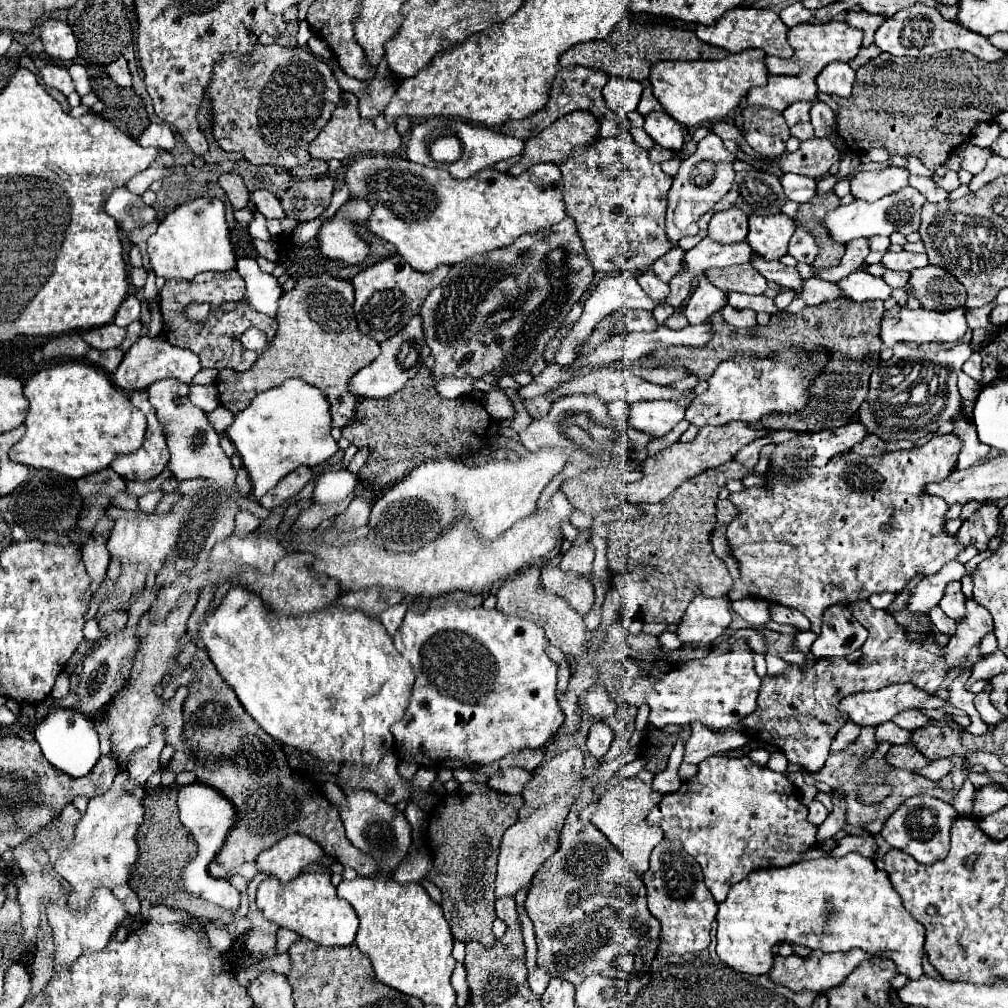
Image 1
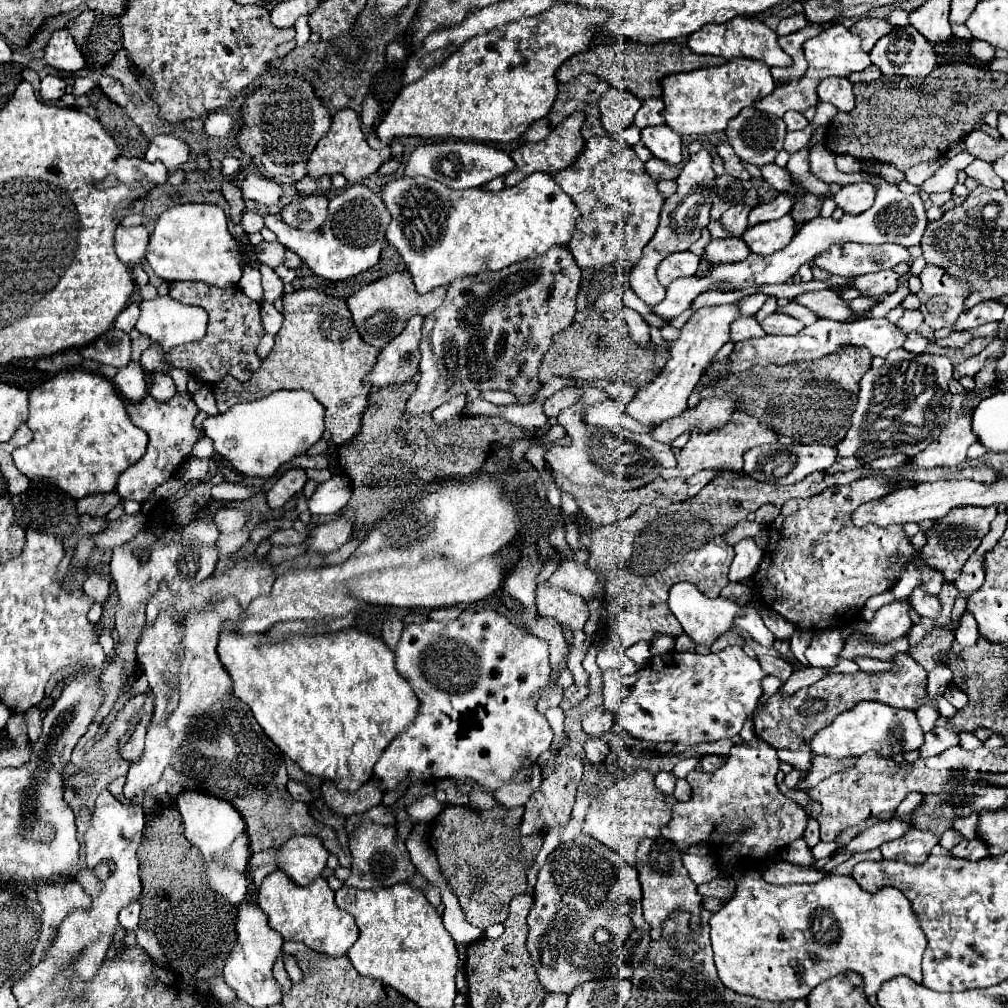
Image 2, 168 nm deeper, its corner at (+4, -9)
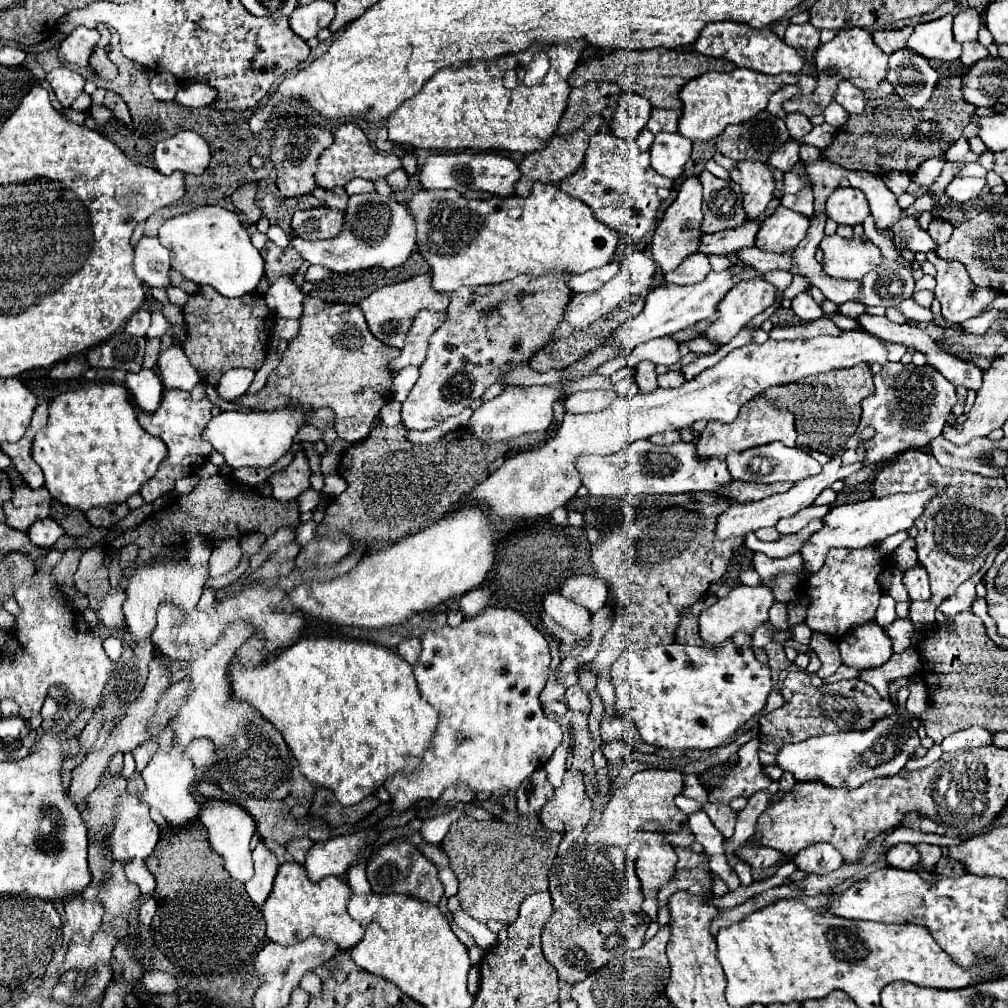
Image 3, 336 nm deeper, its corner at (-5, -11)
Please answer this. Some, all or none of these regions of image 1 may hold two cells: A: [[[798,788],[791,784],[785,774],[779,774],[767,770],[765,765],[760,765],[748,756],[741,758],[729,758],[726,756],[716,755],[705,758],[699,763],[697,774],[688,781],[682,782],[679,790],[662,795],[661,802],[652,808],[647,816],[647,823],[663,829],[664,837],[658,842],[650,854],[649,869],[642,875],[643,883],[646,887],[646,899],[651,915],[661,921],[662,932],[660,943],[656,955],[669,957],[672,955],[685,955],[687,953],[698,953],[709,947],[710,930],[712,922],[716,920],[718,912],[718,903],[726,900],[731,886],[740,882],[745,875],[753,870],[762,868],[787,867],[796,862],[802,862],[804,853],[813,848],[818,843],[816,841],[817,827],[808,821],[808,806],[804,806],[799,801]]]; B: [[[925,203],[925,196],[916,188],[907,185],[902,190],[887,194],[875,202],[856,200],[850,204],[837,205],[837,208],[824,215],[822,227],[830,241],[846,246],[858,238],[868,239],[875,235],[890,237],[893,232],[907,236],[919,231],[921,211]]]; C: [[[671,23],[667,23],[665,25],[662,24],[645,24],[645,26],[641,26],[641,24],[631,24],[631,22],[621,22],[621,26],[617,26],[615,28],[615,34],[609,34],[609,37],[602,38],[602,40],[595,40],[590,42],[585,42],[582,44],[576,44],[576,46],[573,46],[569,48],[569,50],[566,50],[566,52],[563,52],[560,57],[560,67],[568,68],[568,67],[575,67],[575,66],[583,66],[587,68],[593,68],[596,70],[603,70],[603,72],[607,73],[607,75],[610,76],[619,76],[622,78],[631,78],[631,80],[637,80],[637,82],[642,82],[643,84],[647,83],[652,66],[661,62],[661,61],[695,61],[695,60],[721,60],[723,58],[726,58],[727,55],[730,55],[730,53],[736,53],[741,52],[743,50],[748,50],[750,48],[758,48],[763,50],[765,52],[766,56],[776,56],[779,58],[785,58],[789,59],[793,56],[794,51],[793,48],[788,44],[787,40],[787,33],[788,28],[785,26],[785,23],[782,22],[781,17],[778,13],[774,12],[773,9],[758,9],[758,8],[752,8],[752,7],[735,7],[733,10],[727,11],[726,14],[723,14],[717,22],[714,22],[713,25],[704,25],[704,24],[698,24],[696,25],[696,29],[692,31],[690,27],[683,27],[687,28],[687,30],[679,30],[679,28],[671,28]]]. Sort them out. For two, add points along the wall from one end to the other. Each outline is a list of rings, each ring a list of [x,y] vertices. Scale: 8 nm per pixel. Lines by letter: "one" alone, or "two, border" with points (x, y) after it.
A: two, border (663, 837), (669, 839), (676, 838), (698, 863), (704, 885), (717, 903)
B: one
C: two, border (694, 30), (695, 34), (706, 43), (723, 47), (729, 53)

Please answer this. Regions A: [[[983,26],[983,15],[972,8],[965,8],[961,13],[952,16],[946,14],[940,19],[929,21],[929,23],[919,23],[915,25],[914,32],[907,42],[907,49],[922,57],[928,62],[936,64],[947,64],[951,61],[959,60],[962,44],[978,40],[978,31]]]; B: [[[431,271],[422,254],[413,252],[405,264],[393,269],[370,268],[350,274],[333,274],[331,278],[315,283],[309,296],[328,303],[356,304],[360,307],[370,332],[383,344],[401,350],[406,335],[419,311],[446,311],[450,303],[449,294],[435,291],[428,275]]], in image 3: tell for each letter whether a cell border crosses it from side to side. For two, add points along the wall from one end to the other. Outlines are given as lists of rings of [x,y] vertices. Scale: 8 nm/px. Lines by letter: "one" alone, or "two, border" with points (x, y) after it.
A: two, border (954, 16), (952, 20), (952, 36), (955, 41), (961, 44)
B: two, border (419, 275), (416, 274), (399, 282), (385, 284), (368, 294), (357, 304)

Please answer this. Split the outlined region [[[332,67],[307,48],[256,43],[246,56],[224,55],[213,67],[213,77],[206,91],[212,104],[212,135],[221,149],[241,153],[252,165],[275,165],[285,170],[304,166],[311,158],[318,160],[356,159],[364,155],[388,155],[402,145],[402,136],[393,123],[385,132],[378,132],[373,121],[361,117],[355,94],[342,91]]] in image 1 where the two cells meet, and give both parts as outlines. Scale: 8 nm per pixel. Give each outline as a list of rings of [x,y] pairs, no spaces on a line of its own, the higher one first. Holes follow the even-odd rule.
[[[256,43],[253,52],[250,52],[250,54],[247,54],[246,56],[234,56],[230,54],[222,56],[222,60],[216,62],[216,66],[213,67],[213,77],[211,77],[211,82],[206,91],[206,97],[212,104],[211,119],[213,123],[212,135],[214,140],[218,142],[221,149],[226,150],[227,152],[241,153],[252,165],[274,164],[275,166],[289,171],[296,166],[304,166],[304,164],[307,164],[312,158],[308,152],[309,145],[312,145],[313,140],[317,138],[318,134],[321,133],[321,130],[325,129],[326,124],[330,122],[333,111],[337,107],[337,102],[339,102],[342,94],[342,88],[339,87],[332,69],[333,68],[329,67],[325,60],[313,55],[307,48],[285,48],[275,43],[266,46]]]
[[[342,91],[337,107],[333,111],[332,118],[321,130],[317,138],[309,145],[308,152],[312,158],[318,160],[342,160],[356,159],[364,155],[388,155],[396,152],[402,145],[402,136],[396,130],[393,123],[385,132],[378,132],[373,125],[373,121],[361,117],[358,109],[358,99],[355,94],[348,91]]]

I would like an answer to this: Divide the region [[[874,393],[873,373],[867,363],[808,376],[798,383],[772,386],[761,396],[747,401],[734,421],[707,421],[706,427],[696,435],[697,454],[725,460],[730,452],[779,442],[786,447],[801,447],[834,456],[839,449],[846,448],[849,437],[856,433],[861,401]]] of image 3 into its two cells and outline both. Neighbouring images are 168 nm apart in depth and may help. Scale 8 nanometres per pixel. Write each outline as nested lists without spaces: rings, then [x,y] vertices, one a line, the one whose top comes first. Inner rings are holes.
[[[862,363],[851,369],[808,376],[798,383],[772,386],[765,389],[761,396],[766,396],[777,407],[787,408],[794,414],[797,447],[834,456],[839,449],[846,448],[849,437],[856,433],[861,416],[861,401],[874,393],[873,373],[869,364]]]
[[[756,396],[742,406],[740,414],[734,421],[723,423],[707,421],[706,427],[696,435],[696,450],[699,457],[720,458],[725,460],[730,452],[742,452],[772,442],[779,442],[786,447],[797,447],[795,417],[787,408],[777,407],[775,402],[766,396]]]

